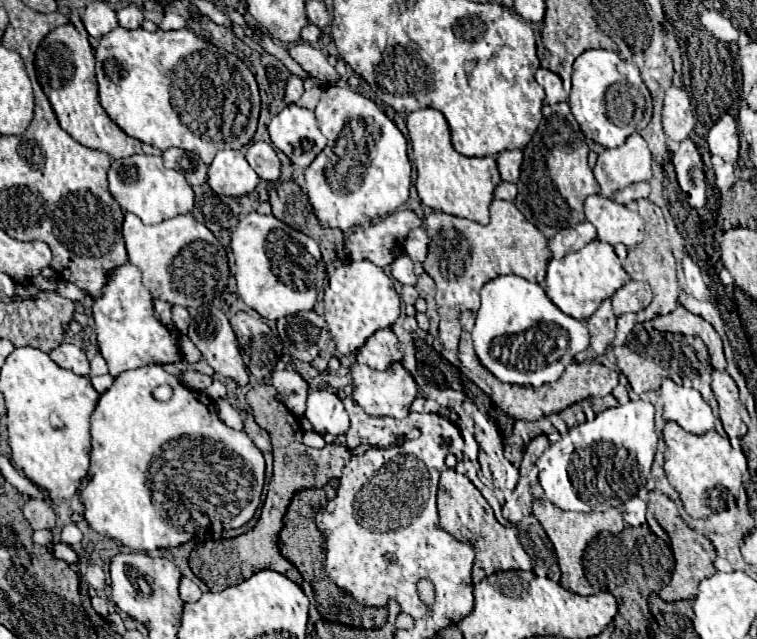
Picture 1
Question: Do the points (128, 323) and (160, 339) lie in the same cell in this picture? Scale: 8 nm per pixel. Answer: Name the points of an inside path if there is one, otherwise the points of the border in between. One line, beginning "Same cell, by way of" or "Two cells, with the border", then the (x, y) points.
Same cell, by way of (157, 333)

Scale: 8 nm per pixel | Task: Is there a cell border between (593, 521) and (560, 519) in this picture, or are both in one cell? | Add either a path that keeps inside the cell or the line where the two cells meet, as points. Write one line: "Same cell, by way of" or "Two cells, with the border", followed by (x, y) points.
Same cell, by way of (576, 530)

